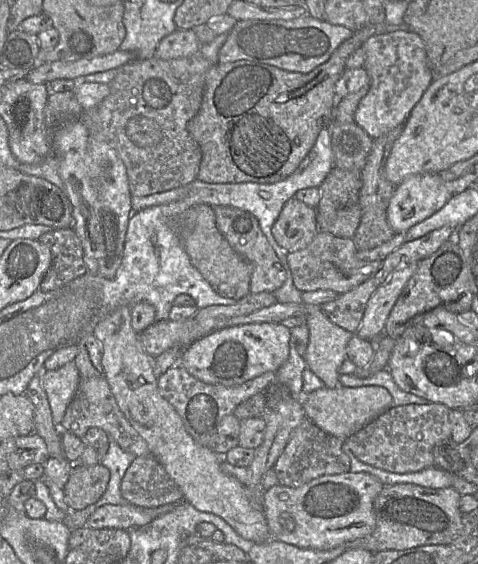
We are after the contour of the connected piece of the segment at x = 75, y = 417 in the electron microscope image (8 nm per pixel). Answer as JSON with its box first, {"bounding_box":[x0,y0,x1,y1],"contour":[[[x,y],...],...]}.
{"bounding_box":[59,377,151,457],"contour":[[[81,377],[76,393],[68,405],[65,415],[59,424],[61,430],[67,430],[83,438],[87,430],[91,427],[98,427],[111,436],[117,444],[135,457],[151,455],[146,441],[133,428],[120,410],[116,399],[110,389],[106,378]]]}

